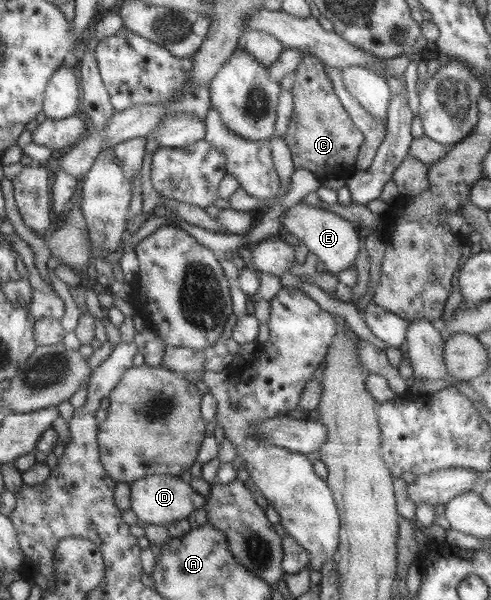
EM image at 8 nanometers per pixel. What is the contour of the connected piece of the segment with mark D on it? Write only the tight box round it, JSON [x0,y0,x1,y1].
[130,474,205,526]

